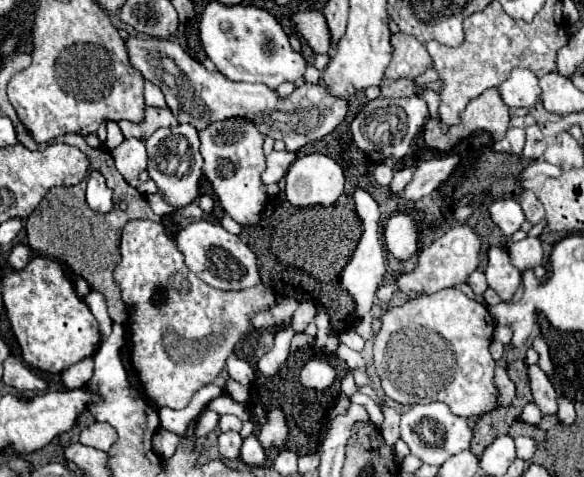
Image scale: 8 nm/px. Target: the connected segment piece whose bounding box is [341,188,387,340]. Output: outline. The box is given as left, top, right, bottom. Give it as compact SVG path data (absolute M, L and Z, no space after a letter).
M357 188L353 192L353 202L355 202L355 212L357 216L361 218L361 226L363 226L363 236L347 264L347 268L343 270L341 274L341 284L343 288L353 296L355 300L355 314L357 314L357 324L355 324L355 332L369 340L373 336L373 316L371 316L371 306L373 306L373 300L375 300L375 292L383 280L383 276L387 274L387 262L385 262L385 250L383 250L383 244L381 244L381 234L379 234L379 226L381 226L381 214L379 214L379 204L373 200L373 196L363 190L363 188Z

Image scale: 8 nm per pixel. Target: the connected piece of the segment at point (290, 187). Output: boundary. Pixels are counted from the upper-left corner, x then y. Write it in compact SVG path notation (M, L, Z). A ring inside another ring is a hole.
M325 154L299 156L285 178L285 194L293 206L331 206L345 184L343 168Z

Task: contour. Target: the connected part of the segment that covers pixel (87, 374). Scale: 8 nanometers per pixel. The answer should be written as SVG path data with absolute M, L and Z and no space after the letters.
M85 358L85 360L73 364L71 368L67 368L61 374L61 382L67 390L75 390L75 388L81 388L91 376L93 376L93 360Z

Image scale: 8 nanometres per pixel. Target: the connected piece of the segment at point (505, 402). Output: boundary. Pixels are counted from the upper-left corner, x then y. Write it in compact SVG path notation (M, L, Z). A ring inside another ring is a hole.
M505 366L495 368L495 388L497 388L497 406L509 406L511 400L515 398L515 384L507 376Z

